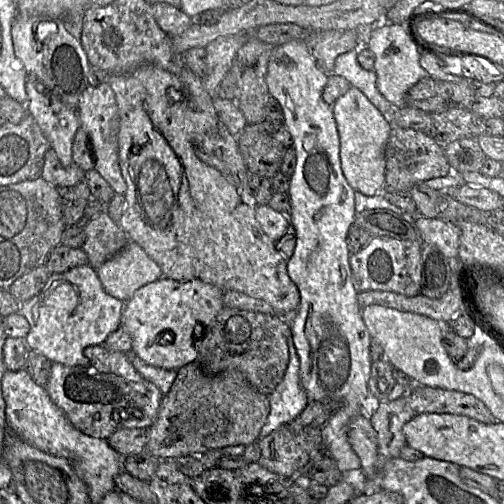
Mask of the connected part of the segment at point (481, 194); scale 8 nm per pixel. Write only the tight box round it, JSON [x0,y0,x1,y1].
[440,184,503,213]

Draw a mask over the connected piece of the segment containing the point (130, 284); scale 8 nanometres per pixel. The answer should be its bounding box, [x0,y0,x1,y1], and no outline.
[96,241,163,302]

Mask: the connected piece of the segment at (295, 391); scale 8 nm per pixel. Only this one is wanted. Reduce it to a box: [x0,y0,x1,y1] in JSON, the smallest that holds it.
[259,336,309,439]

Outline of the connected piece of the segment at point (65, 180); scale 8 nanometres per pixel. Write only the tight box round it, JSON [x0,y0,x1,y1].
[41,148,85,188]

